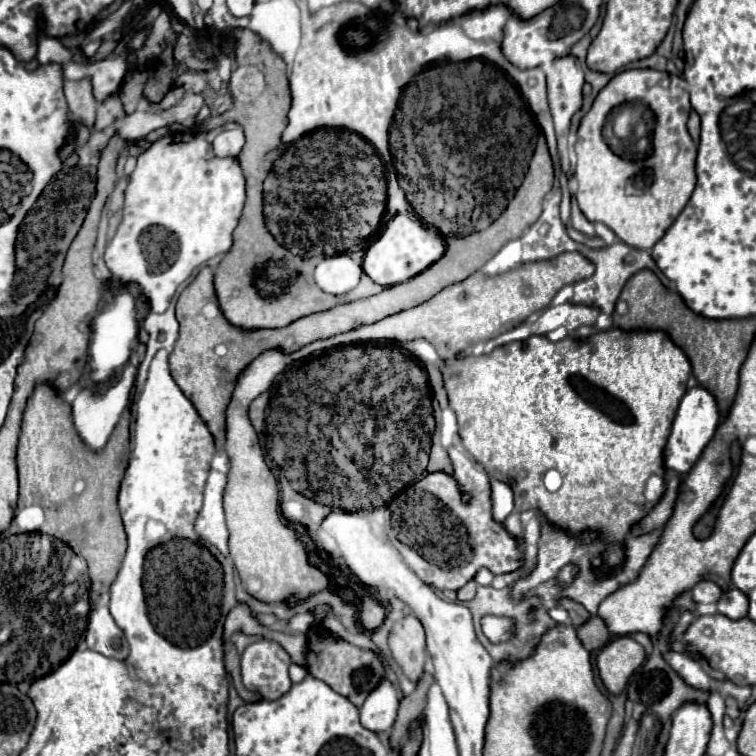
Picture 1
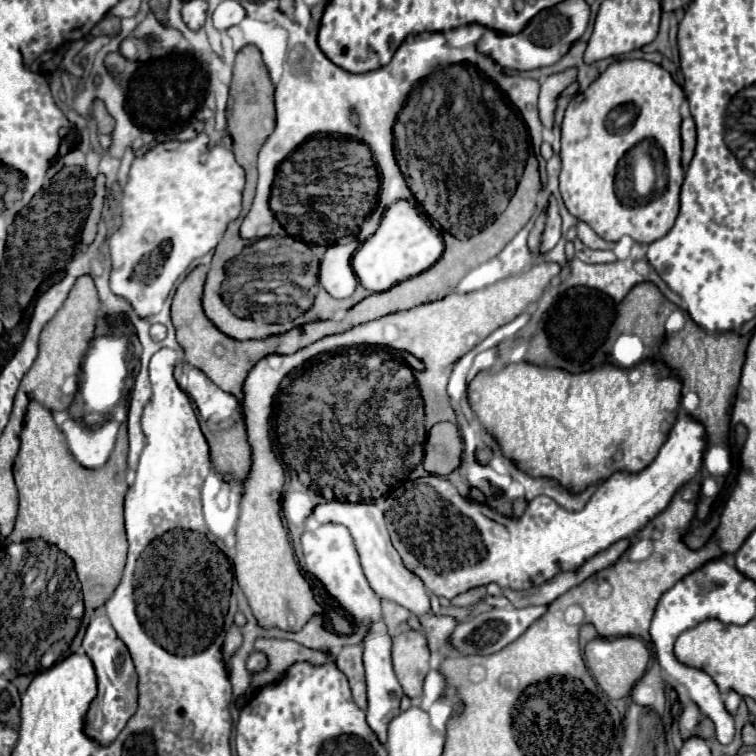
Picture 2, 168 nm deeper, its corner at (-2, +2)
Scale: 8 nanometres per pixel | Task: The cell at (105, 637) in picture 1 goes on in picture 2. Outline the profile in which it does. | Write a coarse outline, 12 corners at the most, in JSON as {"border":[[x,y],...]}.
{"border":[[105,615],[83,651],[97,675],[85,735],[107,747],[135,713],[135,669]]}

